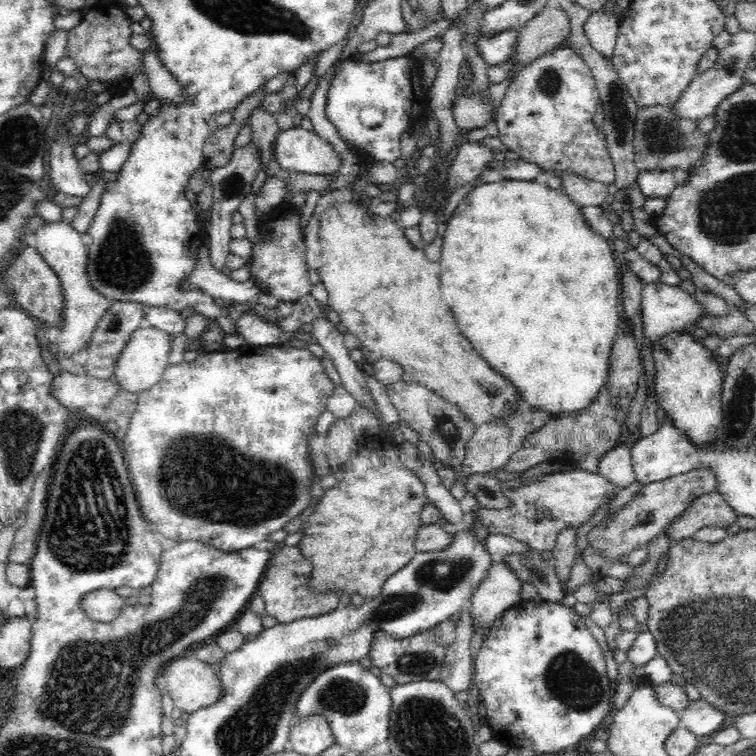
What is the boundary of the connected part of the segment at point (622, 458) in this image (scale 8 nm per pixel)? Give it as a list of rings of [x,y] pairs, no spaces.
[[[625,444],[614,447],[603,456],[599,464],[599,473],[614,483],[619,490],[626,488],[637,478],[633,471],[631,448]]]

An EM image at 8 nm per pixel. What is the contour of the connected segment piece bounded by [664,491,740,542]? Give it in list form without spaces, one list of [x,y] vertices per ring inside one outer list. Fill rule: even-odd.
[[[717,491],[710,492],[707,495],[700,496],[698,500],[695,500],[695,502],[692,503],[692,506],[688,508],[688,510],[684,511],[684,514],[671,524],[669,530],[664,532],[664,535],[670,537],[674,542],[692,538],[696,532],[699,532],[705,527],[726,529],[733,523],[737,522],[738,516],[740,516],[740,514],[724,501],[724,498],[720,493]]]

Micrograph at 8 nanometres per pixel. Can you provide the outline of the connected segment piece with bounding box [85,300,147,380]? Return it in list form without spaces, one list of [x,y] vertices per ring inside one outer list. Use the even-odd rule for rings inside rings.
[[[112,300],[110,302],[108,310],[98,321],[90,344],[88,344],[88,357],[85,364],[88,375],[102,380],[113,378],[119,356],[122,354],[123,348],[127,346],[128,339],[136,329],[147,326],[146,311],[144,311],[146,308],[147,306],[142,301]]]

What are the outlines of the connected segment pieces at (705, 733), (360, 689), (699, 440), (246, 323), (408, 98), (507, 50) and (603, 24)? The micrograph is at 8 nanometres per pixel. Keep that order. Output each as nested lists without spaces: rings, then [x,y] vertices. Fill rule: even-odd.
[[[700,699],[692,701],[683,711],[680,711],[679,717],[682,726],[703,741],[708,740],[728,722],[725,712]]]
[[[359,662],[336,663],[318,675],[299,696],[294,721],[310,713],[319,713],[326,717],[336,743],[347,750],[366,753],[372,751],[373,745],[387,741],[391,704],[391,689],[368,668],[362,667]]]
[[[675,329],[662,335],[653,344],[652,350],[655,362],[655,392],[665,416],[671,417],[679,431],[686,433],[692,441],[695,441],[695,444],[711,443],[717,436],[717,431],[723,421],[722,366],[716,364],[712,354],[700,342],[696,342],[694,336],[686,332],[676,332]]]
[[[255,312],[242,314],[235,320],[237,334],[247,344],[261,347],[280,345],[281,327],[280,321],[275,323],[267,321]]]
[[[406,56],[400,58],[388,58],[384,62],[354,62],[354,60],[346,59],[342,61],[342,70],[338,72],[331,81],[330,89],[326,98],[326,116],[330,122],[336,127],[342,141],[348,145],[348,149],[354,149],[358,156],[366,155],[374,159],[374,161],[384,161],[390,164],[401,158],[400,138],[405,130],[410,130],[416,121],[419,121],[429,109],[428,94],[422,83],[422,74],[416,62],[408,62]],[[364,106],[372,106],[378,108],[384,114],[380,124],[374,128],[368,128],[360,121],[360,111]]]
[[[508,30],[494,36],[485,36],[482,31],[476,38],[476,50],[482,55],[486,64],[502,66],[515,55],[519,46],[519,32]]]
[[[603,10],[592,12],[586,20],[586,24],[584,24],[584,32],[586,33],[586,39],[590,41],[590,47],[611,60],[619,26],[620,19],[615,12],[607,13]]]

